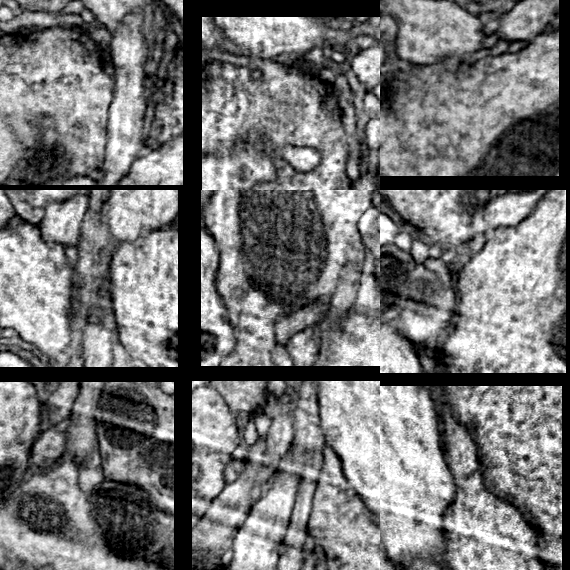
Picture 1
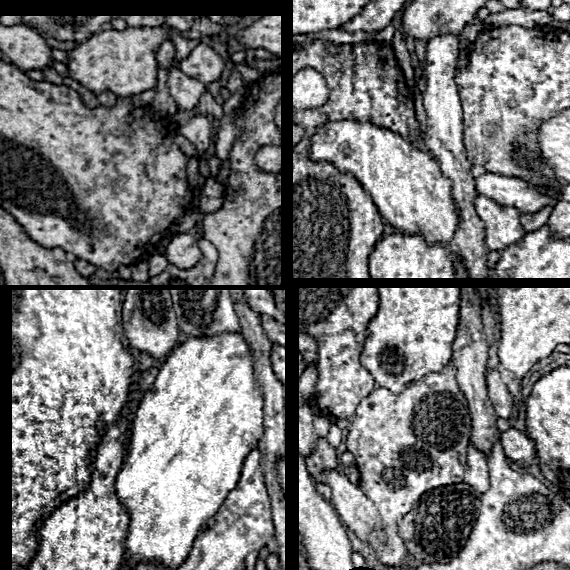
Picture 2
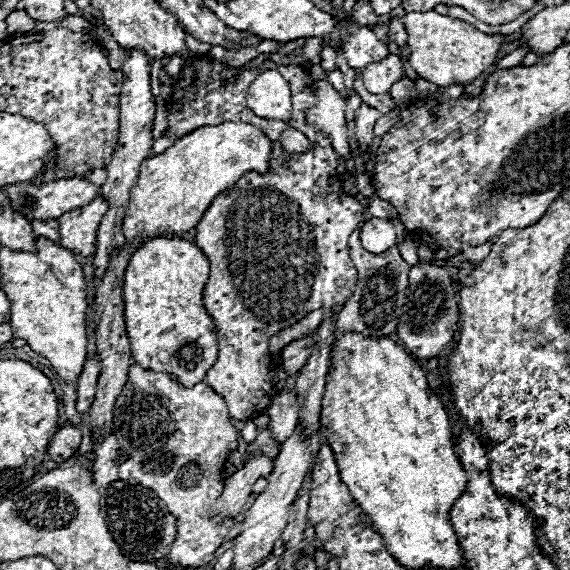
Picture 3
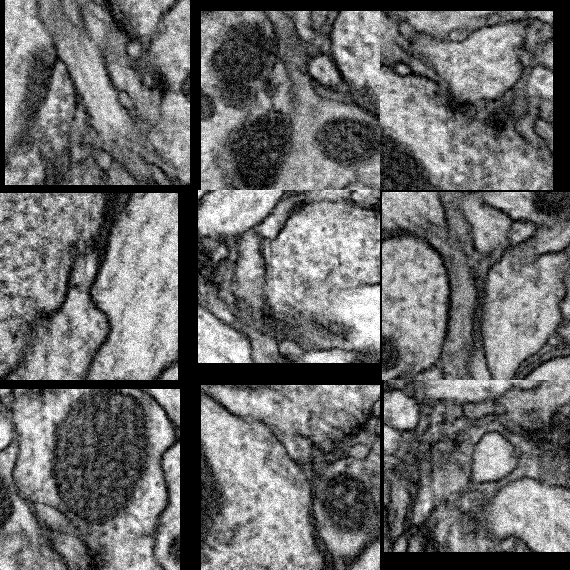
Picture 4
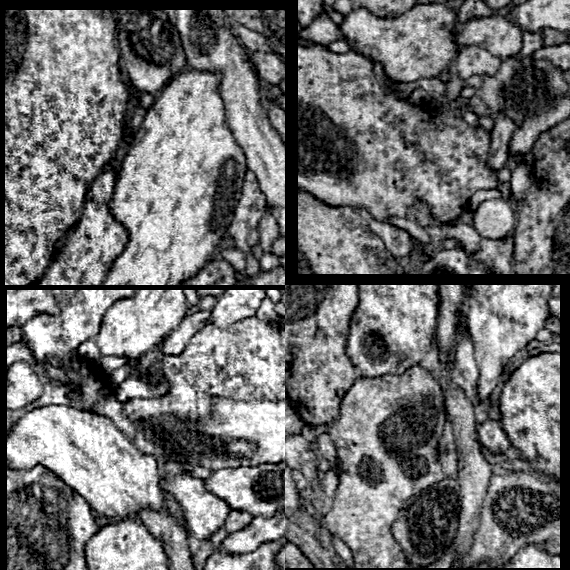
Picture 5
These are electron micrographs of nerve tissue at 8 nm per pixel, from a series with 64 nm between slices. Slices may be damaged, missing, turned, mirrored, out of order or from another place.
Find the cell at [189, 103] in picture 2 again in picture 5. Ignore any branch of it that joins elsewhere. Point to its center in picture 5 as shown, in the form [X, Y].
[474, 60]

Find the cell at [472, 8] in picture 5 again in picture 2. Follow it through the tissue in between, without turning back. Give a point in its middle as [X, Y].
[166, 54]

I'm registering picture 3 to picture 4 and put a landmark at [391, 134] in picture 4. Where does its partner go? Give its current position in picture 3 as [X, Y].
[541, 124]

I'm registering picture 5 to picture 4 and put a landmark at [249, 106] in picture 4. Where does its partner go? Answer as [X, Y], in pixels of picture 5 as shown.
[419, 473]

